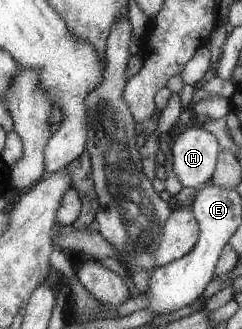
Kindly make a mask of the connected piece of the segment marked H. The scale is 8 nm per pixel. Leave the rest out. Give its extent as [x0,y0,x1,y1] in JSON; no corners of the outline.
[172,126,221,187]

